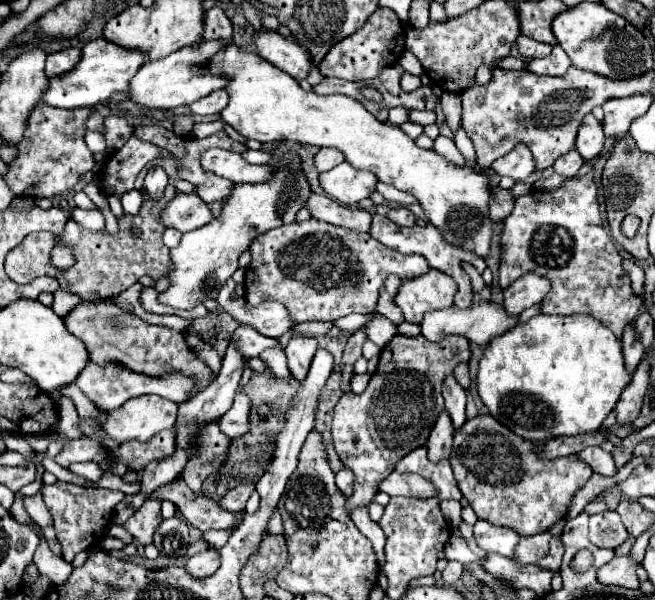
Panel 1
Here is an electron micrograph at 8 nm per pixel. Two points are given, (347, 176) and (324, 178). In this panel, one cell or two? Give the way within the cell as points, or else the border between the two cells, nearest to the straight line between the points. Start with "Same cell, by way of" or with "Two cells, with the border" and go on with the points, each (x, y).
Same cell, by way of (335, 175)

